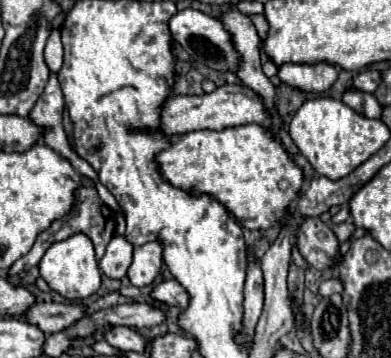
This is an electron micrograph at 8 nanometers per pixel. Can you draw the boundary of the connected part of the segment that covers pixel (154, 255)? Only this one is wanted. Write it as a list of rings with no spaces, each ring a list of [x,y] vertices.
[[[148,242],[134,248],[134,260],[128,268],[128,278],[134,286],[148,286],[154,282],[162,266],[160,242]]]

